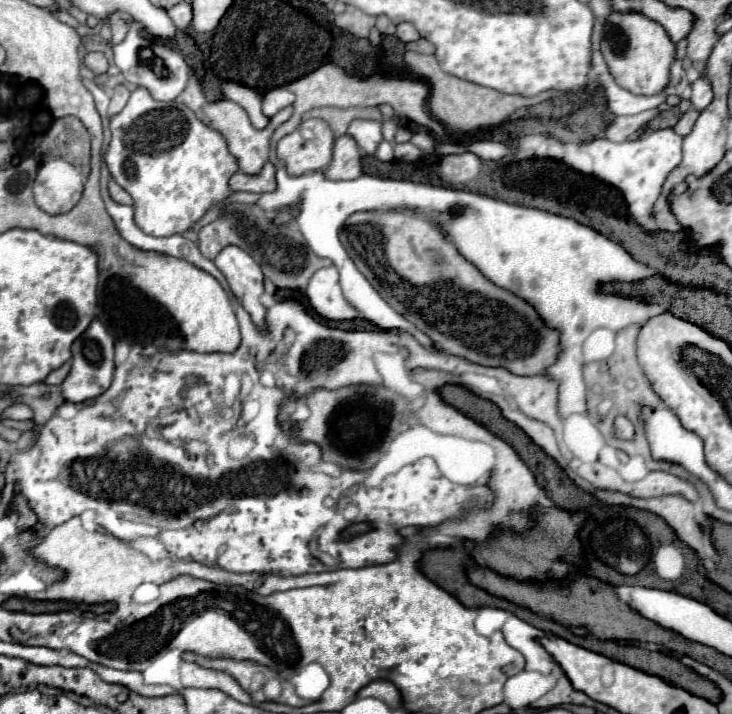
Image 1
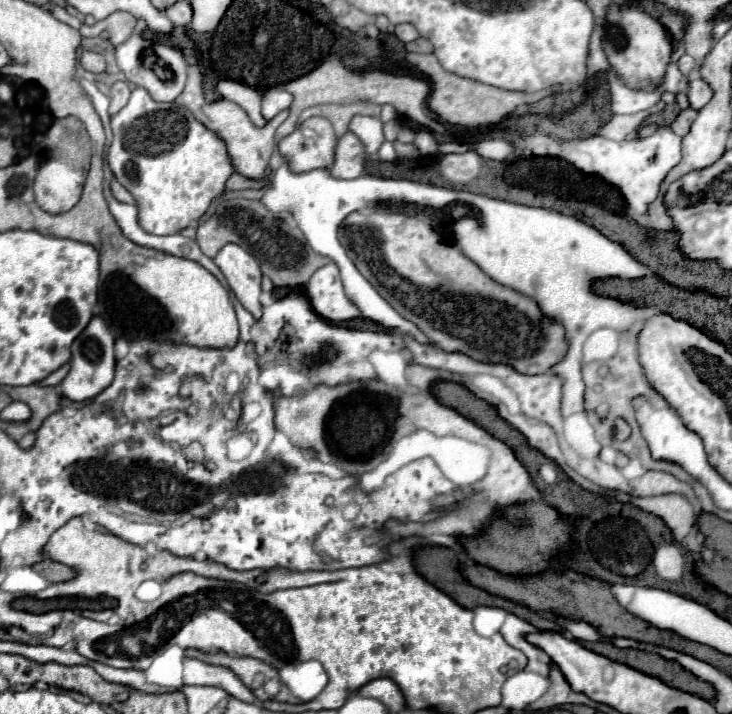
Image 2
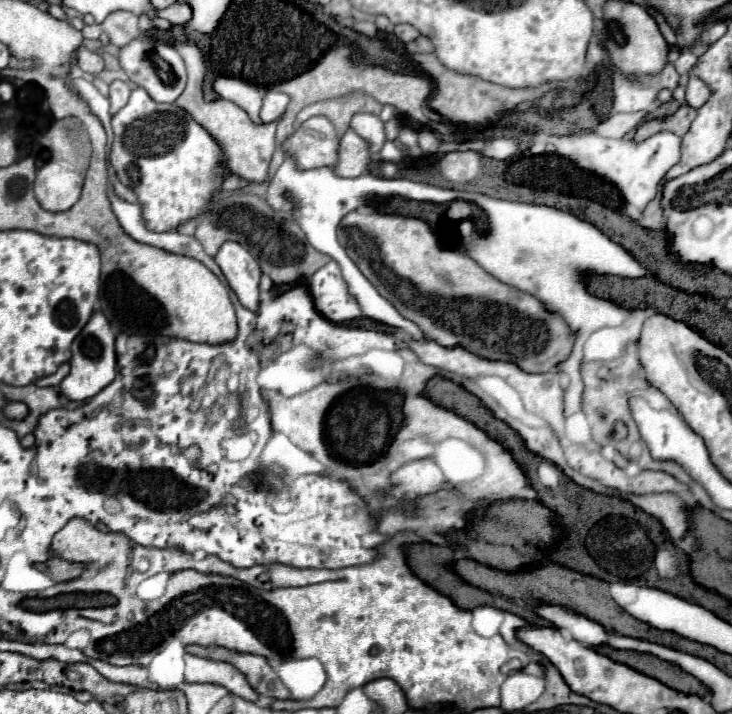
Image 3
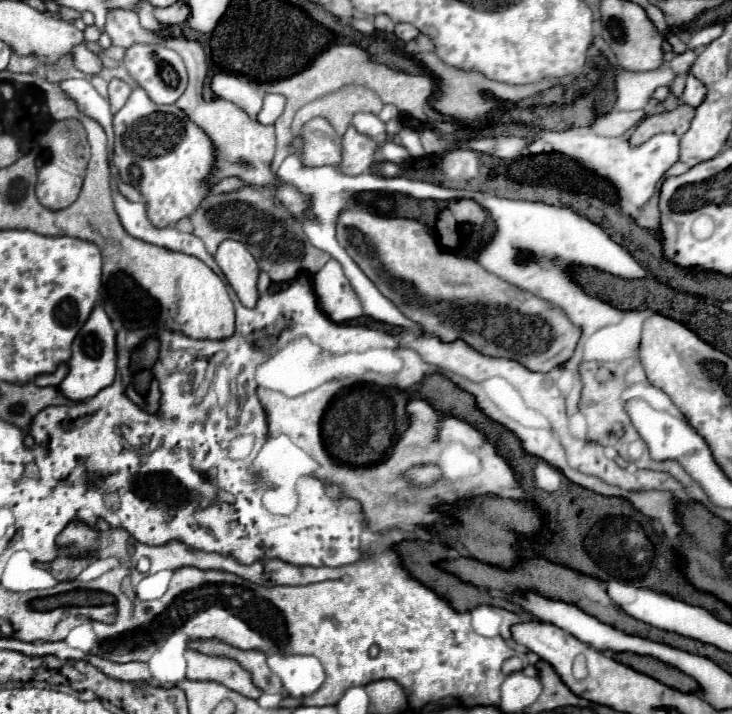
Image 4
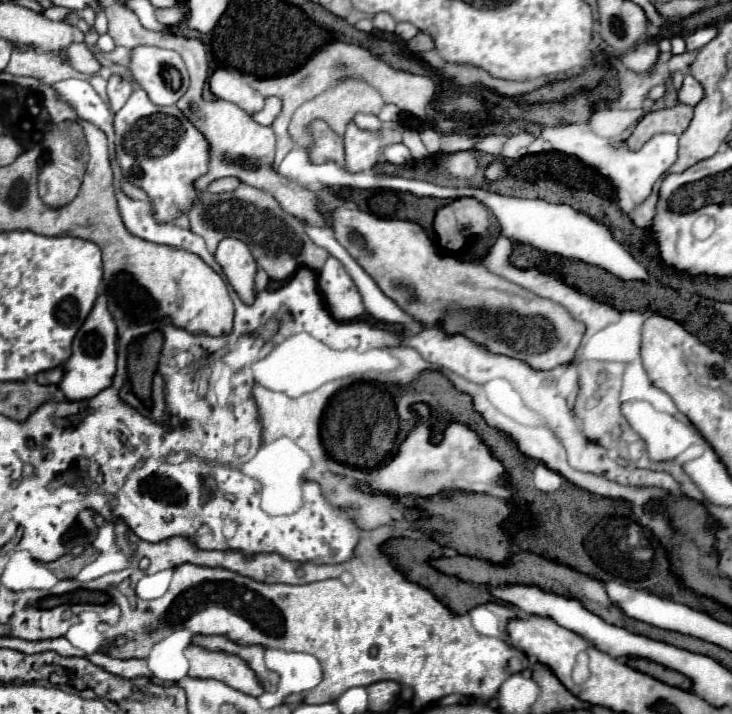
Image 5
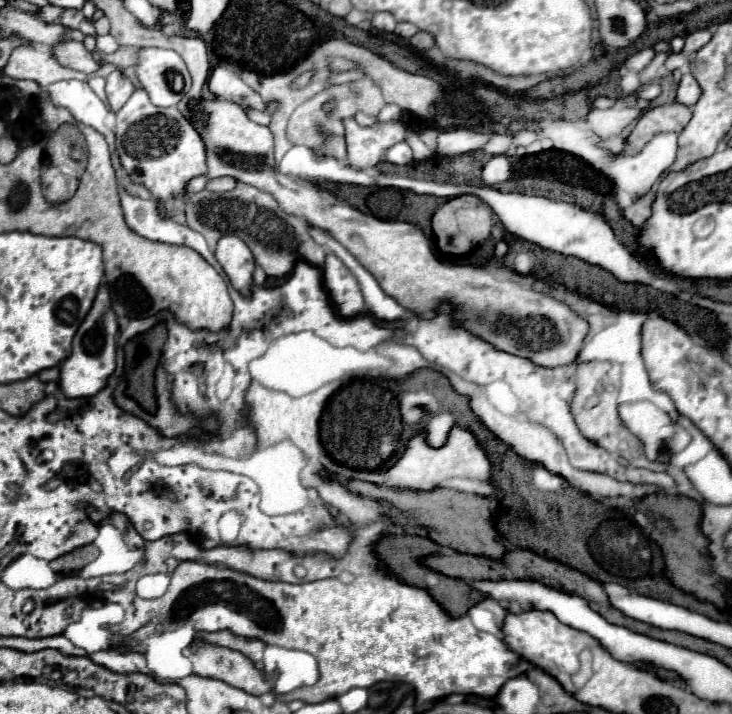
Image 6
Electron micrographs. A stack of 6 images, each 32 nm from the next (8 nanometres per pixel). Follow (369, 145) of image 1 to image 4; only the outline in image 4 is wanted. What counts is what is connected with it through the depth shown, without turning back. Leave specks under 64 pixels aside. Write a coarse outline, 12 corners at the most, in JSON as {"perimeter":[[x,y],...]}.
{"perimeter":[[358,114],[354,128],[374,138],[382,148],[384,122],[376,116]]}

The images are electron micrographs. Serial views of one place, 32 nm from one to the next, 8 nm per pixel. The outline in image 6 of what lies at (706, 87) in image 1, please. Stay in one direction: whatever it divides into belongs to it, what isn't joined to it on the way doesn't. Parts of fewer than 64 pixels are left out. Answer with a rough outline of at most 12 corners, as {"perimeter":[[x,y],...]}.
{"perimeter":[[690,74],[678,84],[676,102],[694,106],[702,88]]}

